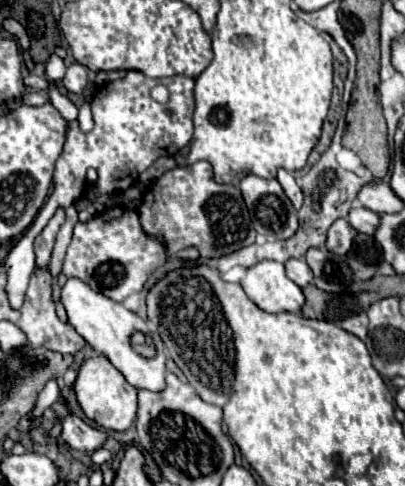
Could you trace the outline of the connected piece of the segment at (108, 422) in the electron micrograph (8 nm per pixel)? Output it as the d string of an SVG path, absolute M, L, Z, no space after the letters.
M92 356L86 358L78 370L78 378L74 384L76 398L84 410L84 414L94 420L98 426L104 426L106 430L128 430L136 418L138 398L136 388L130 386L124 376L112 366L112 362L106 356Z

